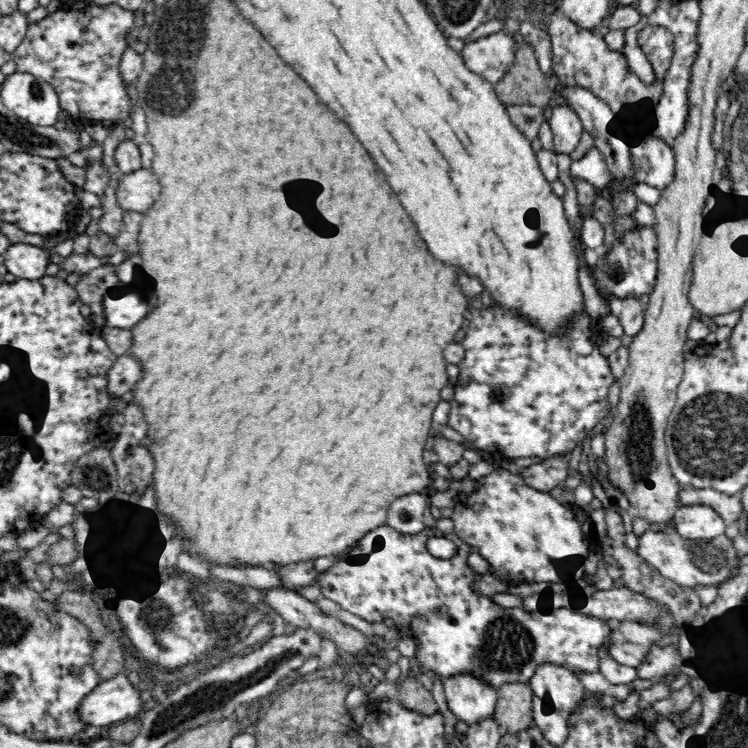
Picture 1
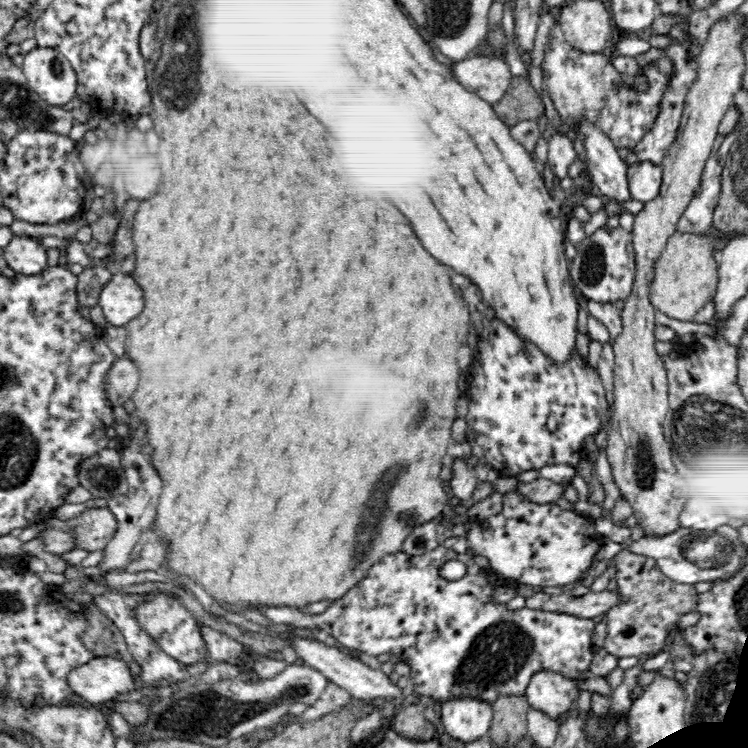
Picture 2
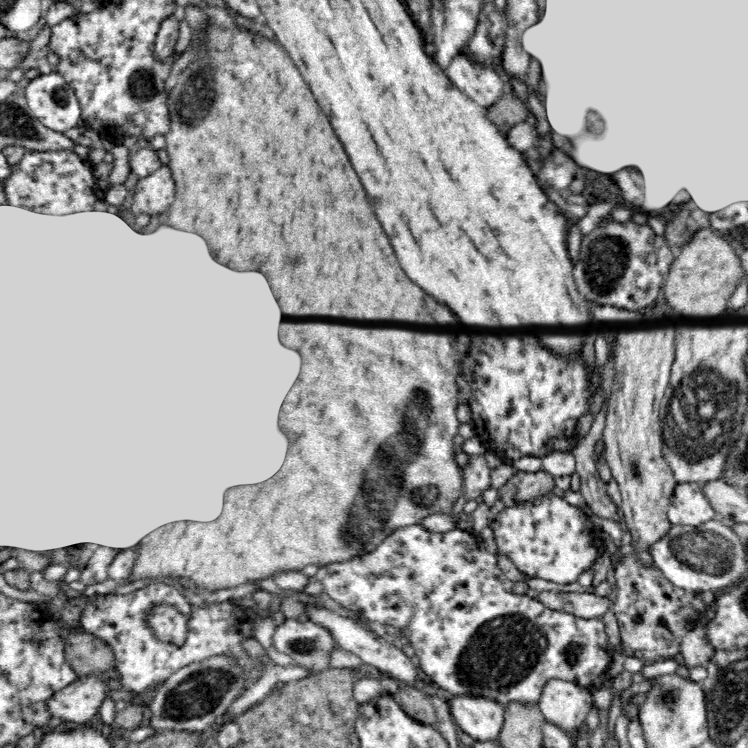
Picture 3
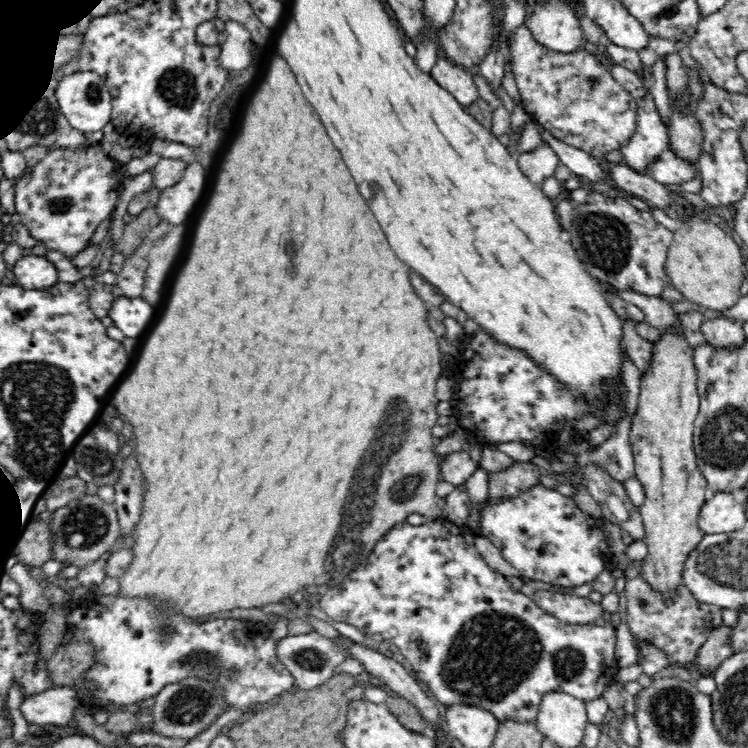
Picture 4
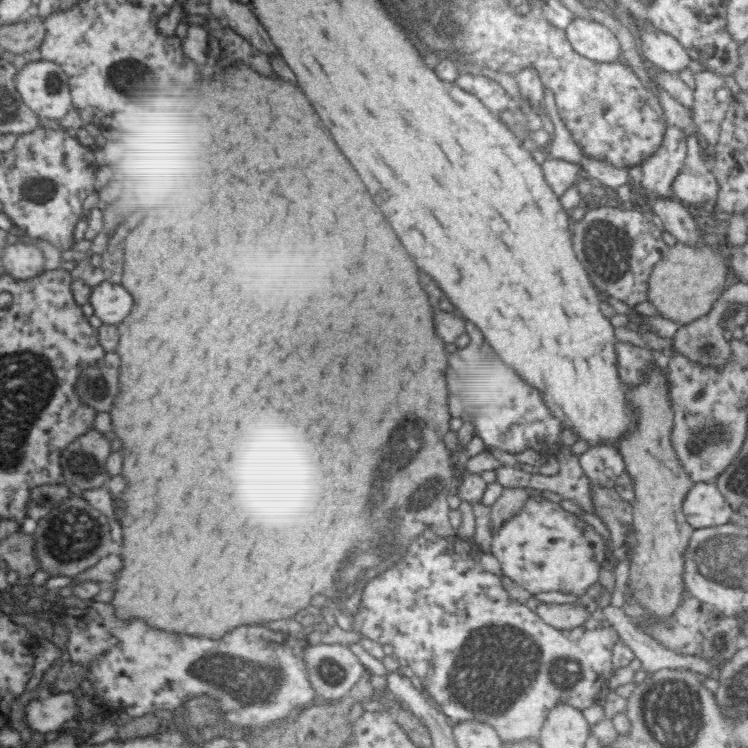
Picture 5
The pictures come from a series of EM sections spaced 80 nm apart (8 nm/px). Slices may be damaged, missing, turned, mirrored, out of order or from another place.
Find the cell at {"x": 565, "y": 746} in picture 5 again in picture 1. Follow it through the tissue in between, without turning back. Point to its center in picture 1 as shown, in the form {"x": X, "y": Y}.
{"x": 562, "y": 689}

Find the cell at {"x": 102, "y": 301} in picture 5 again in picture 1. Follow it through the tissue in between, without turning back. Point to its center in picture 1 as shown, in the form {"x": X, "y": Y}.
{"x": 126, "y": 307}

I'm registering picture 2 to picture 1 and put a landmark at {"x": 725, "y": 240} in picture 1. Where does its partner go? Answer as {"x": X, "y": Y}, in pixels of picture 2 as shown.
{"x": 690, "y": 246}

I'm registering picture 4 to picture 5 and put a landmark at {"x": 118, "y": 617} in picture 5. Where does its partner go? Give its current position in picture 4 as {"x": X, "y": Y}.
{"x": 111, "y": 612}

